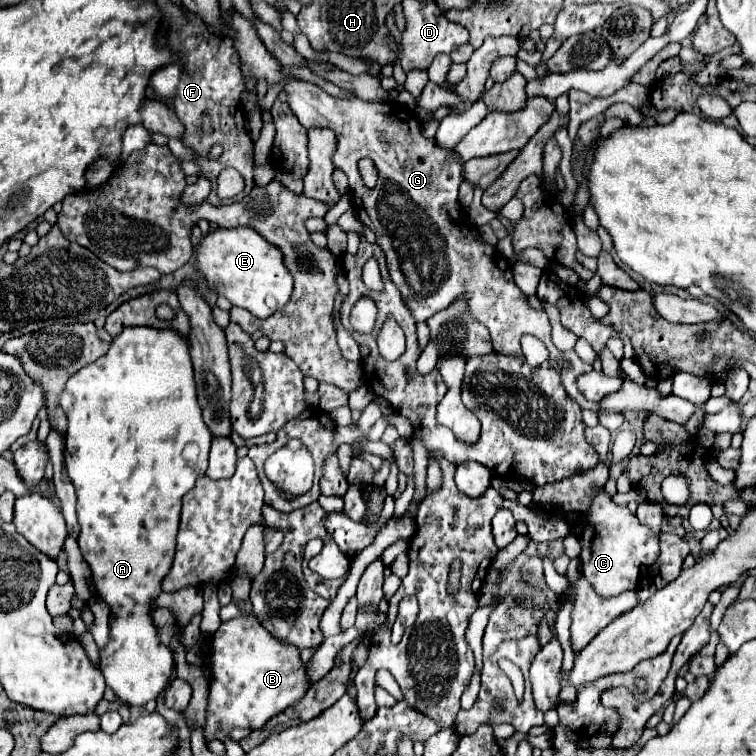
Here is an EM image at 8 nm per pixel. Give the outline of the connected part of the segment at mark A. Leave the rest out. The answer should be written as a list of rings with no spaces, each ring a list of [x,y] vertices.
[[[126,327],[110,345],[108,353],[100,357],[96,363],[84,367],[84,371],[78,371],[68,379],[64,385],[64,391],[60,393],[59,405],[68,417],[68,428],[64,438],[64,458],[65,465],[72,481],[76,487],[78,495],[78,505],[76,505],[76,515],[80,523],[80,535],[78,535],[78,545],[84,555],[84,561],[88,563],[92,571],[92,581],[96,593],[106,601],[110,607],[110,639],[104,649],[100,649],[100,671],[106,679],[106,685],[128,705],[146,705],[150,699],[156,699],[158,693],[164,689],[164,685],[170,679],[172,673],[172,653],[168,647],[164,647],[156,635],[156,627],[152,621],[152,599],[162,591],[160,583],[164,581],[164,575],[168,575],[176,551],[176,531],[180,525],[180,507],[182,507],[182,497],[194,487],[196,479],[204,475],[208,467],[208,451],[210,451],[210,431],[206,423],[202,421],[202,409],[198,407],[196,399],[196,385],[194,385],[194,373],[192,373],[192,361],[188,355],[188,339],[180,337],[176,331],[170,329],[152,329],[152,327]]]

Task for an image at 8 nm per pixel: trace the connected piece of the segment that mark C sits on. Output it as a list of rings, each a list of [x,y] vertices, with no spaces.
[[[604,487],[594,491],[590,507],[578,515],[578,519],[574,521],[574,529],[582,545],[580,551],[582,577],[604,599],[636,589],[640,567],[652,565],[660,553],[658,535],[652,533],[650,527],[638,523],[636,515],[630,509],[616,505],[612,501],[612,495],[606,493]]]

